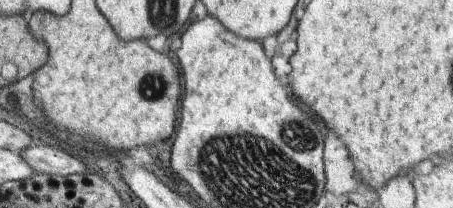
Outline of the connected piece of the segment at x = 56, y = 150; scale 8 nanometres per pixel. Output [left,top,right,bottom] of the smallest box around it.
[18,146,87,176]

